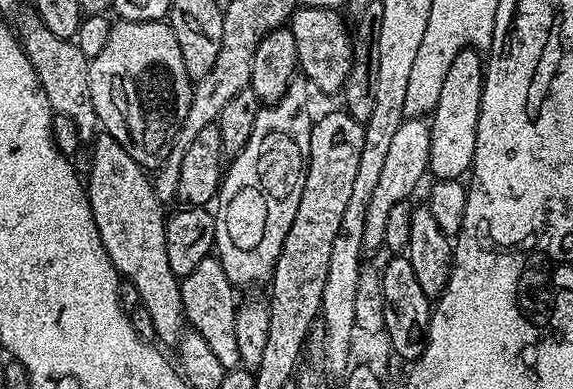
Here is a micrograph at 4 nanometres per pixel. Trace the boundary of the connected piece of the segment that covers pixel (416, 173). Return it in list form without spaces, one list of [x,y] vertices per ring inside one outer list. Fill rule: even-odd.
[[[405,119],[392,140],[385,158],[385,164],[373,190],[373,199],[369,199],[369,207],[365,211],[365,235],[363,236],[364,250],[380,248],[385,239],[385,223],[389,219],[389,210],[399,201],[408,200],[411,192],[419,185],[419,180],[429,173],[429,141],[431,127],[423,119]]]

